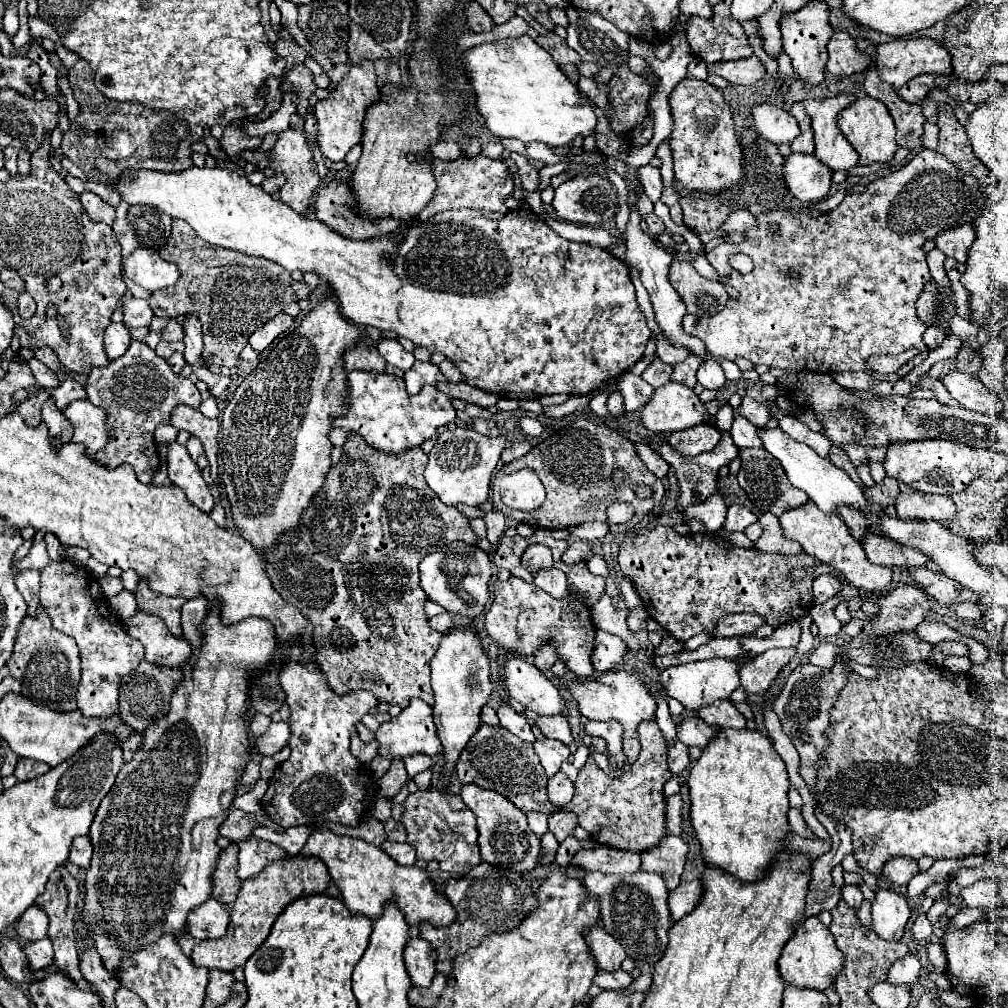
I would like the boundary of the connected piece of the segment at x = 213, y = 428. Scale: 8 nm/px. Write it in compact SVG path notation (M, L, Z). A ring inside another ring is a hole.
M179 405L173 413L171 413L171 425L187 431L191 435L195 435L197 439L201 439L203 449L205 449L205 457L209 461L209 469L211 469L211 477L215 487L219 487L219 477L217 477L217 449L219 449L218 435L221 429L217 419L207 419L201 415L199 409L187 407L187 405Z

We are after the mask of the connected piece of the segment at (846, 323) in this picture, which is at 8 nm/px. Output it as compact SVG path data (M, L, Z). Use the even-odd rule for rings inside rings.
M875 63L869 65L867 69L867 79L865 79L865 93L881 103L887 105L893 121L895 121L895 127L897 127L897 135L895 135L895 143L897 147L907 147L909 151L919 151L905 167L901 167L899 171L891 173L889 177L883 177L883 179L877 179L873 183L867 185L867 189L859 195L847 195L839 207L835 207L833 211L829 213L823 213L819 217L811 217L807 207L789 207L789 209L769 209L767 213L759 213L755 215L755 221L757 225L751 227L751 229L745 229L745 241L743 243L733 243L733 245L717 245L713 251L707 251L705 257L709 259L711 265L715 265L715 269L719 271L721 279L725 285L731 285L739 291L739 299L729 299L725 309L713 317L707 317L707 319L697 319L693 315L685 315L683 317L683 331L687 335L693 335L693 337L699 337L707 351L717 357L717 359L727 359L727 361L735 361L737 357L745 357L749 361L753 361L755 365L769 365L769 367L779 367L779 369L787 369L787 371L811 371L811 373L843 373L843 371L867 371L867 365L865 361L871 357L871 355L897 355L897 353L903 353L907 351L909 347L917 347L921 349L921 355L917 355L917 359L909 361L907 365L903 365L899 371L895 373L889 373L889 375L879 375L875 373L875 379L881 379L881 381L897 381L901 379L901 375L909 373L915 365L919 365L925 357L927 357L927 345L923 343L923 333L925 333L925 323L919 321L917 313L915 313L915 301L917 297L921 295L921 291L925 289L927 281L931 279L931 273L929 273L929 267L927 267L927 253L923 251L923 245L929 241L929 239L935 239L939 231L945 231L945 229L951 229L951 227L957 227L957 225L963 225L963 223L971 223L977 219L977 215L983 211L983 197L979 193L979 183L975 177L967 175L967 173L961 173L955 165L951 165L949 161L945 161L945 157L941 157L937 151L931 151L931 149L923 149L923 143L921 143L921 135L923 135L923 123L925 123L925 117L921 113L921 105L919 103L905 103L891 85L887 85L885 81L881 81L877 77L877 69L875 69ZM769 223L777 223L779 225L779 233L777 235L771 235L769 233ZM733 253L745 253L753 259L753 271L749 275L741 275L737 273L735 269L729 267L727 263L727 257L733 255ZM781 269L795 269L799 273L799 279L781 279Z

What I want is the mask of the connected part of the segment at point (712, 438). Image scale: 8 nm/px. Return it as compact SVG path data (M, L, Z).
M701 423L701 425L695 425L693 429L683 429L683 431L675 431L669 435L669 445L683 453L685 457L695 457L703 451L711 451L717 441L719 441L719 431L711 425L711 423Z

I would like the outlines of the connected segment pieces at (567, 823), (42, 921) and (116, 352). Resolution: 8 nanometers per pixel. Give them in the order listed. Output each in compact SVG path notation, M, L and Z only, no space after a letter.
M555 811L549 815L549 831L555 833L557 841L563 841L577 827L577 815L569 811Z
M31 905L17 921L17 935L23 941L39 941L47 937L47 915L41 907Z
M111 323L105 331L105 341L103 341L103 349L105 355L113 361L117 357L121 357L131 345L129 339L129 329L123 323Z

